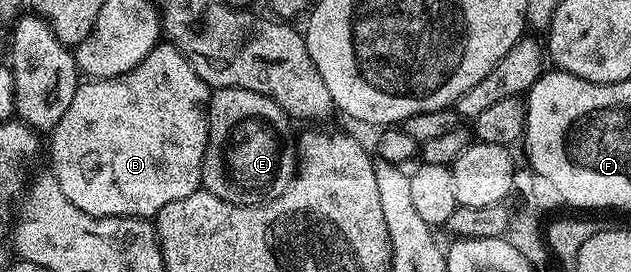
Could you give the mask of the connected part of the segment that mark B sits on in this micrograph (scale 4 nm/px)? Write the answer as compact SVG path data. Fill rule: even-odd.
M161 41L133 70L119 74L113 78L97 78L81 81L74 92L74 100L70 100L70 108L62 115L62 120L50 132L52 138L52 166L50 173L58 180L58 188L62 188L66 200L74 204L74 208L82 208L90 216L99 218L146 218L155 219L156 214L166 208L174 200L182 200L182 196L190 196L195 190L201 189L202 164L204 153L208 147L208 100L210 87L204 83L202 76L194 72L190 60L171 42Z

